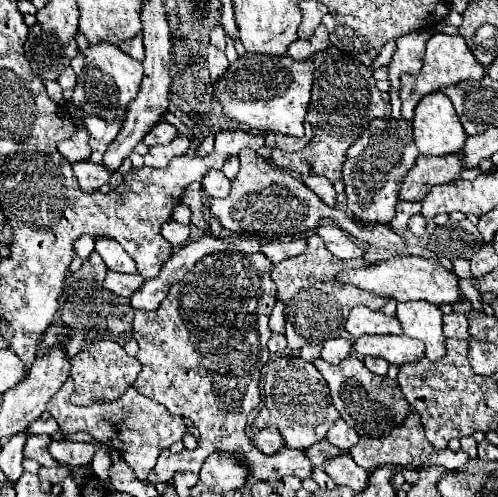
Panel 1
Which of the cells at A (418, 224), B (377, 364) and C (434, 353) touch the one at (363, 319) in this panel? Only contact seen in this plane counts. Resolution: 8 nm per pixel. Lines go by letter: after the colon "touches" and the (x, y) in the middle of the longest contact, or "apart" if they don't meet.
A: apart
B: apart
C: touches (399, 322)

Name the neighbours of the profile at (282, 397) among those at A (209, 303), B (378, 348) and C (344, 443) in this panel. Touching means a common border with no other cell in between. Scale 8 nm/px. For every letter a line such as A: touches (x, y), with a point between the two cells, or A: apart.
A: touches (264, 366)
B: apart
C: touches (330, 427)

